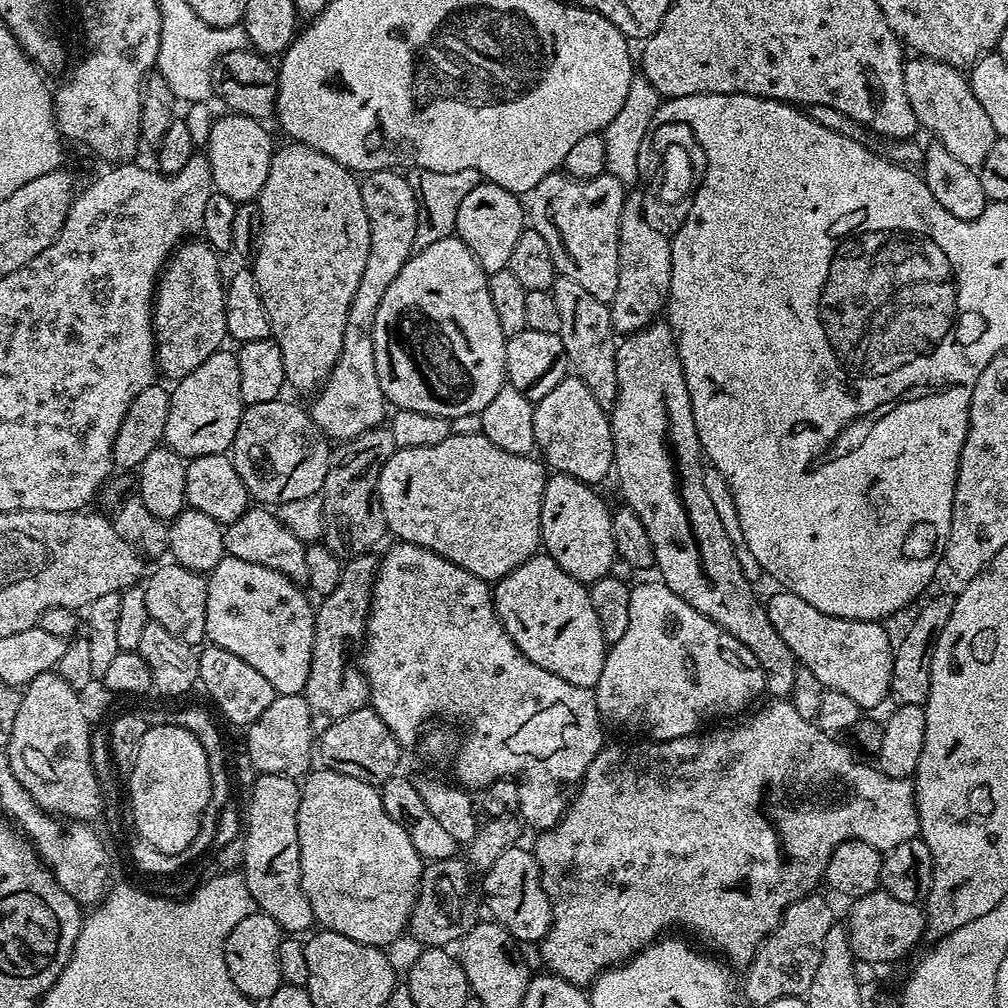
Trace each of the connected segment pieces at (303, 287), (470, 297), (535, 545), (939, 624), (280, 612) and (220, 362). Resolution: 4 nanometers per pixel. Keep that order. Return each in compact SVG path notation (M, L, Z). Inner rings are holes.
M288 142L285 148L277 147L272 153L270 162L270 174L266 174L266 182L262 186L258 197L260 204L260 249L256 252L256 264L254 271L260 297L264 303L266 314L272 323L271 339L282 350L282 362L284 366L284 379L292 384L300 392L312 394L317 391L327 380L332 367L338 362L342 342L346 334L346 322L348 311L354 302L354 294L358 290L358 282L362 282L362 274L366 270L366 258L370 254L370 222L366 218L366 210L362 206L362 194L360 193L360 180L349 169L342 167L334 158L314 150L309 144Z
M455 235L447 236L444 240L434 242L430 246L419 249L402 266L398 278L390 284L390 290L382 296L382 302L378 308L378 314L374 320L374 366L378 366L378 382L382 386L384 396L389 405L406 410L418 410L422 414L438 414L455 418L458 416L474 416L483 412L486 406L490 406L490 398L498 394L498 390L504 387L506 377L506 337L502 334L502 326L498 326L498 317L494 311L494 305L490 302L490 290L488 289L489 273L483 272L470 250Z
M464 430L459 434L453 434L446 438L446 442L438 442L438 446L418 446L417 448L397 448L396 452L393 454L389 460L383 461L380 466L380 478L376 482L376 494L380 498L380 505L384 511L384 523L386 525L387 531L392 532L396 535L395 539L397 541L403 542L405 544L417 544L423 548L429 548L431 552L436 552L442 558L446 558L450 562L454 562L458 566L462 566L462 570L470 570L470 574L474 574L478 578L489 582L495 582L503 578L506 574L510 574L518 566L522 566L522 562L526 562L531 556L537 555L541 551L542 541L540 538L540 519L542 518L542 498L544 497L544 482L546 479L546 468L539 459L532 460L531 455L519 456L518 454L510 454L506 450L502 450L498 446L494 446L494 442L490 442L490 438L486 438L483 434L477 434L472 430Z
M955 595L932 596L923 601L920 613L912 620L912 625L904 632L904 637L898 640L892 654L892 691L891 699L897 705L923 706L928 703L930 686L932 685L932 650L936 647L942 630L946 630L946 622L954 614Z
M225 555L214 570L207 573L208 593L206 594L206 637L215 647L230 650L230 654L238 654L242 662L250 662L270 686L274 686L281 696L295 696L303 693L306 678L310 674L312 647L314 646L314 630L316 614L311 604L297 585L287 576L278 574L274 569L258 566L254 562L242 562L238 558Z
M228 351L210 354L198 370L175 381L171 389L170 414L166 414L163 443L173 448L181 458L227 453L231 449L246 405L242 398L236 352Z

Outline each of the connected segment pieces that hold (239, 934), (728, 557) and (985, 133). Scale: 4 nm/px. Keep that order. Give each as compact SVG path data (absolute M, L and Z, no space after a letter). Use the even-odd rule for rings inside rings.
M253 910L249 916L242 918L234 930L224 939L224 961L226 970L234 986L242 995L253 1002L267 1002L282 983L279 966L279 944L282 930L270 914Z
M672 424L672 440L676 440L676 456L680 456L680 472L684 472L684 500L688 500L688 508L680 508L680 516L684 516L684 528L692 532L692 524L696 524L696 536L700 536L700 548L704 548L704 564L708 564L708 576L716 580L716 588L712 588L712 608L700 608L698 612L710 618L718 627L726 630L758 659L763 670L765 691L775 699L787 699L793 690L794 674L798 661L778 630L770 622L767 607L759 602L753 583L745 578L734 554L733 543L729 534L723 529L722 520L715 512L714 502L706 491L704 482L704 460L697 428L694 424Z
M908 58L904 61L904 85L917 125L924 127L925 124L958 162L979 170L998 137L994 126L990 126L990 118L986 118L986 110L982 110L978 98L974 98L969 77L961 69L951 68L941 60Z

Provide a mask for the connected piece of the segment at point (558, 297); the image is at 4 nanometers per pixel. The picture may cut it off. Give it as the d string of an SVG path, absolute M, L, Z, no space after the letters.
M557 275L551 289L554 302L558 302L558 319L562 322L560 337L562 346L566 346L566 358L569 369L594 394L594 398L605 409L611 409L618 394L616 371L616 348L618 333L612 326L612 309L598 302L594 294L574 282L574 278Z

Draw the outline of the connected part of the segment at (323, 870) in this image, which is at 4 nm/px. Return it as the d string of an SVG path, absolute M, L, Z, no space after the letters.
M313 771L300 789L302 890L321 929L384 948L405 935L425 861L414 850L406 830L386 814L373 785L346 774L319 771Z

